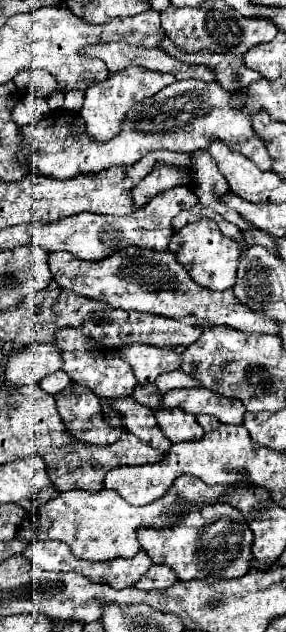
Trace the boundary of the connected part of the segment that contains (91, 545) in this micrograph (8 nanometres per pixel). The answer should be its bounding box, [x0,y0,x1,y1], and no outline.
[16,471,256,561]

